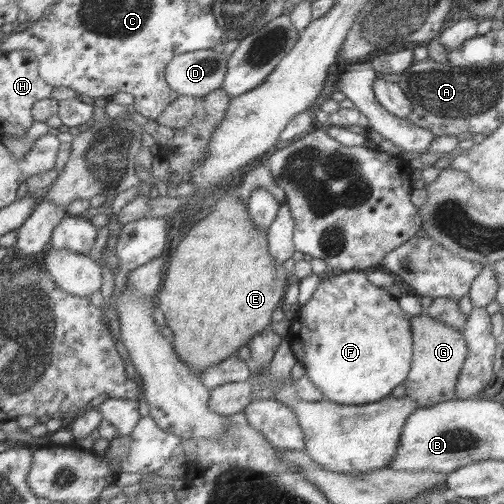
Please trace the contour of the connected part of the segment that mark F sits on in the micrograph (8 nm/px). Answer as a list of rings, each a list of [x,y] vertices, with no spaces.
[[[343,271],[338,272],[331,279],[322,278],[312,298],[299,308],[296,315],[291,316],[291,321],[292,324],[290,324],[289,333],[286,338],[291,343],[293,353],[297,361],[301,362],[304,368],[306,368],[308,378],[316,384],[316,388],[322,391],[324,399],[330,400],[330,402],[336,402],[336,404],[370,404],[378,402],[378,400],[382,400],[385,396],[390,395],[396,386],[404,383],[410,372],[413,361],[411,316],[400,308],[398,299],[390,295],[386,289],[372,284],[368,280],[365,271]]]

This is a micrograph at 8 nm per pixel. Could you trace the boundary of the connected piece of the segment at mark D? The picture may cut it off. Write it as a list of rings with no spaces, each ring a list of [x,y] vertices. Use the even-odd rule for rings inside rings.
[[[214,49],[195,50],[176,55],[165,68],[165,79],[168,86],[172,87],[179,95],[196,96],[203,98],[204,95],[218,90],[223,85],[230,54],[228,52],[216,52]]]

